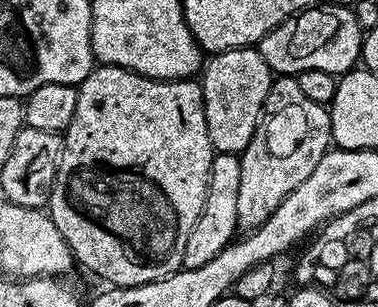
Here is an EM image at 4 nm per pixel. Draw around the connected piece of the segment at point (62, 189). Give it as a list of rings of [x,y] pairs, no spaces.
[[[98,65],[77,87],[75,116],[63,132],[61,163],[57,166],[57,178],[53,182],[52,192],[49,193],[47,213],[52,218],[55,228],[59,228],[63,240],[67,240],[74,259],[80,265],[82,262],[91,273],[106,278],[109,284],[117,288],[158,282],[159,279],[166,278],[168,274],[176,274],[182,269],[181,261],[183,248],[187,248],[187,236],[191,236],[195,224],[201,219],[201,209],[205,206],[209,187],[209,169],[214,153],[211,140],[207,136],[207,116],[203,108],[200,81],[161,82],[157,78],[144,78],[141,74],[118,66]]]

